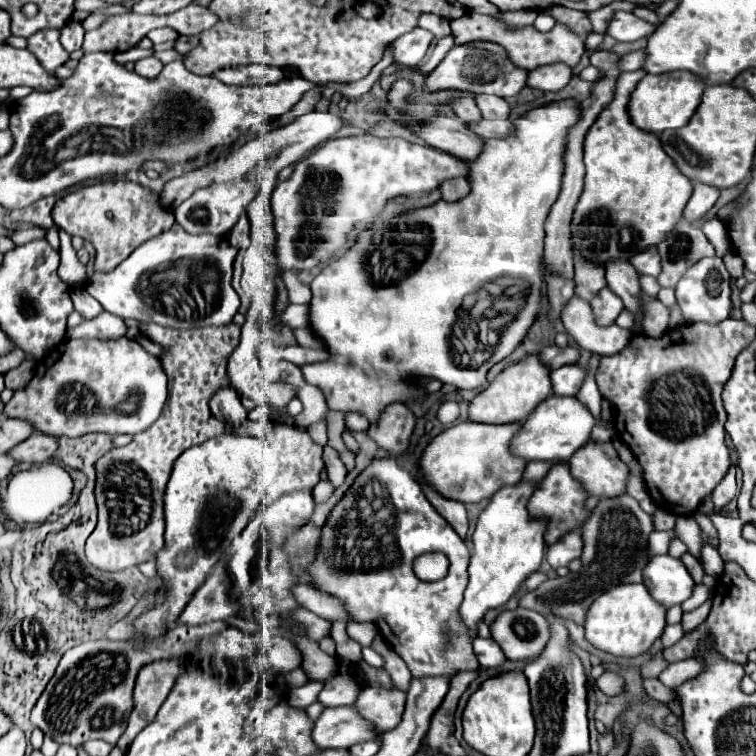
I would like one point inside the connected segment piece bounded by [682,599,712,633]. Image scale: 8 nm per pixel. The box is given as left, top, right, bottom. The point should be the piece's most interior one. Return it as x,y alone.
689,620

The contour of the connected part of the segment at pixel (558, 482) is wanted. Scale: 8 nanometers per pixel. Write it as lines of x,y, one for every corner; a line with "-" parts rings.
554,465
548,475
542,479
540,487
536,489
536,493
530,497
528,501
528,509
532,517
548,517
548,531
546,531
546,543
552,545
554,541
558,541
564,533
568,533
570,529
582,527
588,511
584,509
584,501
586,501
586,491
582,489
582,485
570,475
568,465

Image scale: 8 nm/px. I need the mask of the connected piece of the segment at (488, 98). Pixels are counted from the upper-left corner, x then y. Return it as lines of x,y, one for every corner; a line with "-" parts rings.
478,95
476,105
482,111
484,119
508,119
510,117
510,105
496,95

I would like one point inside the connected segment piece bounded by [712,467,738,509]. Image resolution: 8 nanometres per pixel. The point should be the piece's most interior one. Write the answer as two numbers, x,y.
726,491

